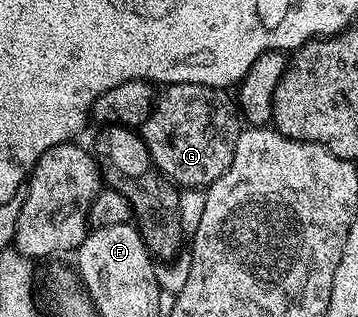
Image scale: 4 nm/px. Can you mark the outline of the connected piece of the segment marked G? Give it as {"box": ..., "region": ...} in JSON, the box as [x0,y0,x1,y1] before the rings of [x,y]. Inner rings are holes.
{"box":[141,82,242,188],"region":[[[176,82],[169,83],[163,90],[161,95],[157,95],[152,112],[141,123],[141,138],[147,144],[155,167],[174,184],[182,188],[207,188],[220,178],[233,159],[242,129],[239,107],[233,95],[223,87]]]}

